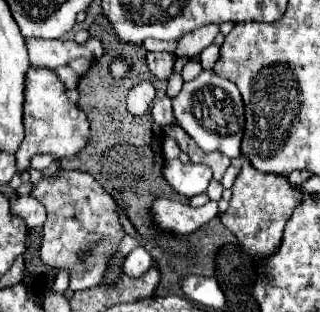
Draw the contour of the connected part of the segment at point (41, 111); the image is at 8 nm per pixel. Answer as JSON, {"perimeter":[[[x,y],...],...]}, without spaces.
{"perimeter":[[[30,67],[26,75],[26,101],[24,101],[24,141],[16,153],[18,173],[26,171],[30,157],[36,153],[48,153],[54,159],[74,157],[84,149],[90,137],[90,123],[82,109],[78,109],[68,97],[64,83],[50,69]]]}

